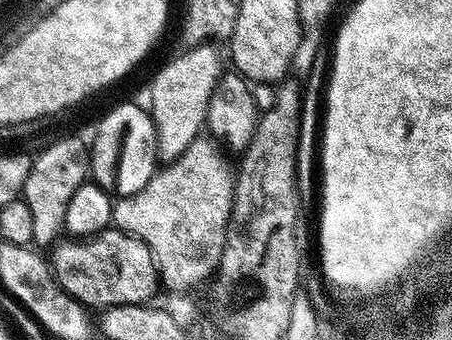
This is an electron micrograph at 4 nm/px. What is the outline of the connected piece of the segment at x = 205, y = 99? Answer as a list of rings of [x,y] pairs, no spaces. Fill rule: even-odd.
[[[207,49],[188,53],[183,60],[177,61],[171,68],[162,70],[155,90],[149,98],[149,112],[155,124],[157,135],[157,157],[166,163],[177,160],[204,132],[207,123],[209,99],[217,87],[221,76],[221,66]]]

